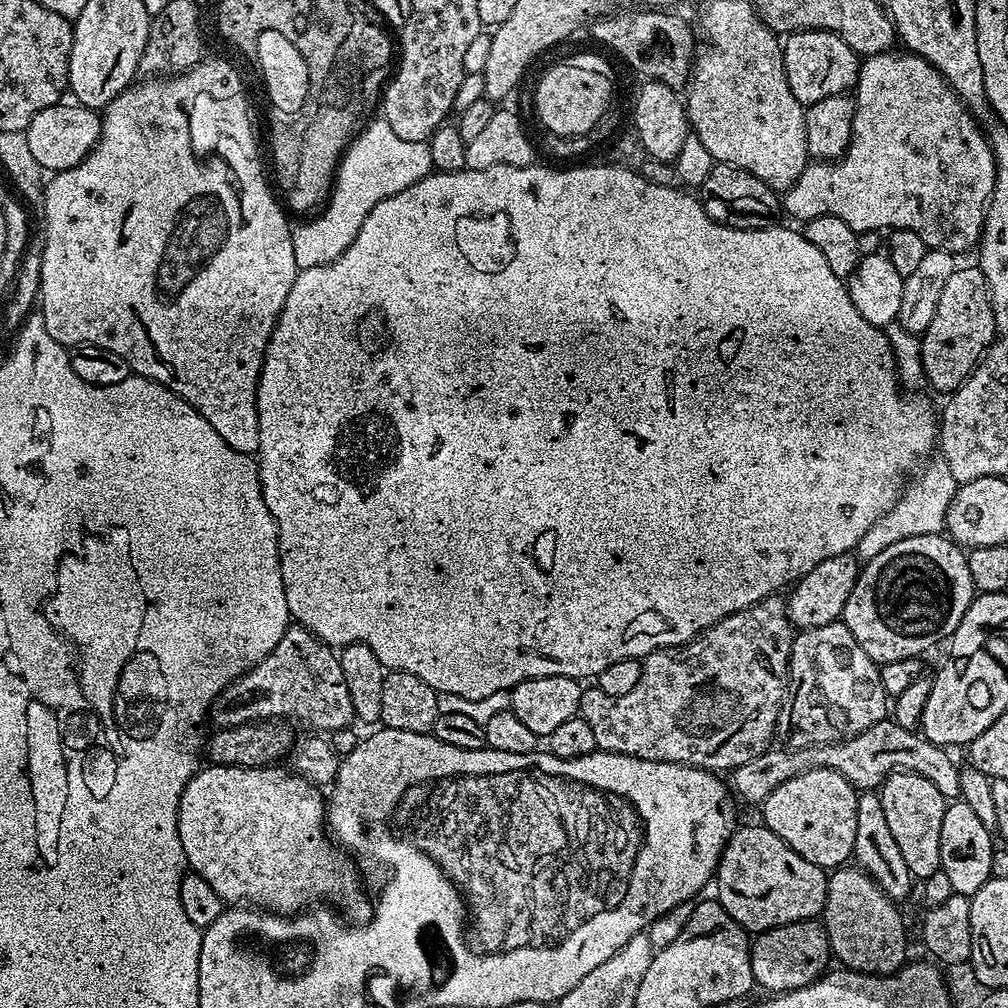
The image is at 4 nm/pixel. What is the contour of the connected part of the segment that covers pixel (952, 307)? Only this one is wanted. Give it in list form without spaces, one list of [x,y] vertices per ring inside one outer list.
[[[979,267],[949,271],[934,301],[936,309],[920,336],[922,366],[927,387],[951,394],[976,369],[976,365],[996,339],[996,323],[992,309],[992,294]]]

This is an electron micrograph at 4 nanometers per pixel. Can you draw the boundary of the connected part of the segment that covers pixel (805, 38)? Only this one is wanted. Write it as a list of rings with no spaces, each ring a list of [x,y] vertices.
[[[794,32],[783,41],[782,47],[786,82],[790,82],[790,90],[794,90],[794,98],[800,104],[822,102],[822,98],[842,96],[855,89],[861,61],[856,51],[832,32]]]

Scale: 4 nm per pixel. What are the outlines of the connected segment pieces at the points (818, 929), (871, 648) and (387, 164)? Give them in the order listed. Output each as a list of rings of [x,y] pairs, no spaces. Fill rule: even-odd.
[[[819,919],[790,922],[786,926],[771,928],[759,933],[751,941],[751,946],[752,979],[759,987],[761,984],[768,994],[810,986],[824,975],[829,967],[828,960],[832,956],[828,935]]]
[[[947,535],[902,538],[894,546],[886,546],[882,554],[867,561],[859,569],[856,585],[844,607],[842,622],[854,634],[858,646],[870,654],[877,665],[889,664],[902,658],[923,657],[927,648],[939,640],[947,641],[956,633],[966,610],[972,604],[974,589],[965,549]]]
[[[382,118],[365,124],[364,131],[348,145],[340,158],[332,191],[322,211],[316,214],[321,216],[313,215],[308,218],[313,220],[300,225],[297,223],[293,227],[292,241],[297,269],[334,262],[351,246],[354,238],[358,238],[358,230],[362,230],[366,214],[370,214],[378,202],[414,186],[414,182],[428,175],[433,168],[431,150],[425,141],[406,142],[406,138],[398,138],[390,122]]]

